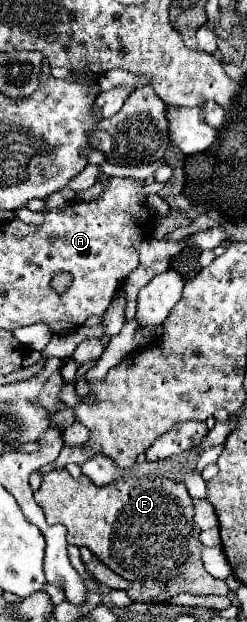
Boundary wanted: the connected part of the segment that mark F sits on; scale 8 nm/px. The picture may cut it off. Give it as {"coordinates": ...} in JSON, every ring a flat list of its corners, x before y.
{"coordinates":[[66,469,50,471,42,477,40,489,34,493,36,503,42,507,48,525,64,525,68,529,68,543,88,547,106,567,120,577,130,579,128,597,132,603,166,603,178,593,192,595,228,595,228,585,212,577,202,563,200,527,194,523,194,503,186,487,168,477,126,477,108,487,98,487,86,475,74,479]]}

